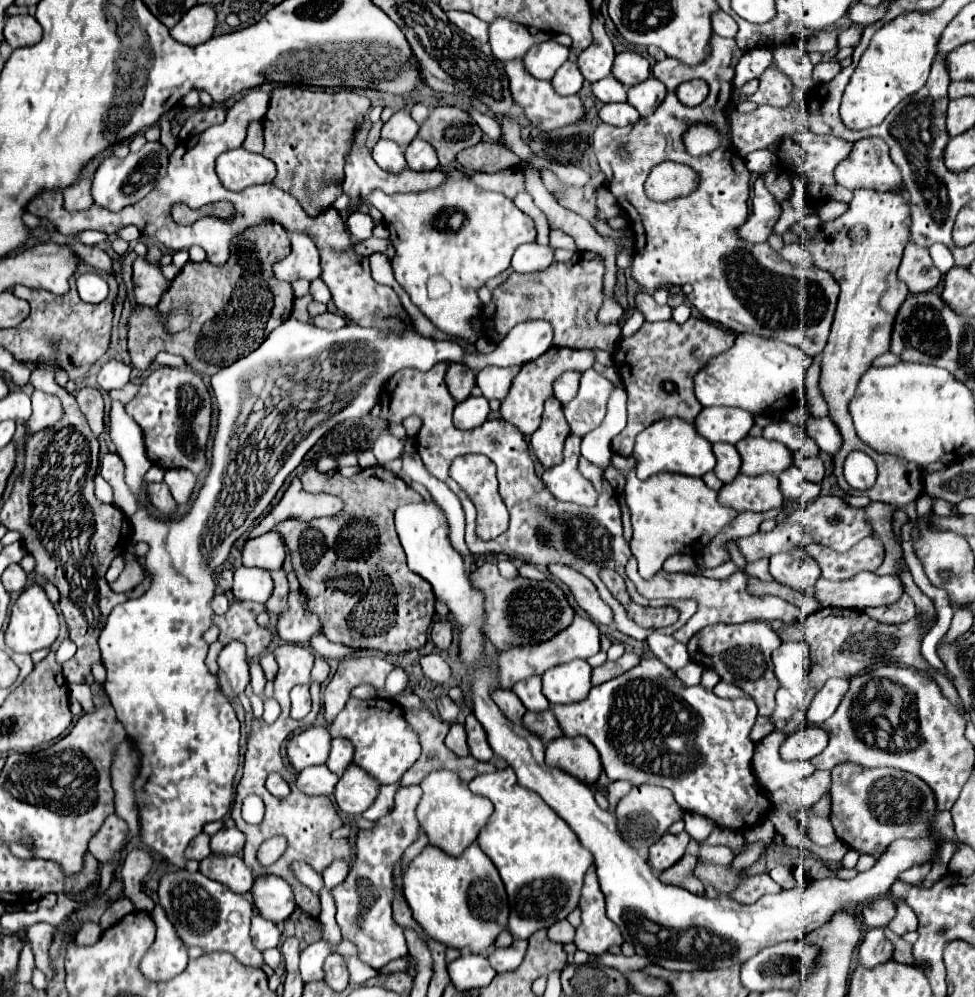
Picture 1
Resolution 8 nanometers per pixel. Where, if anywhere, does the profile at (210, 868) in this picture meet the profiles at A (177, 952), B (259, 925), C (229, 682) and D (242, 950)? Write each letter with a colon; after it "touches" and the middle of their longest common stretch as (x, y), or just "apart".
A: apart
B: apart
C: apart
D: touches (220, 882)

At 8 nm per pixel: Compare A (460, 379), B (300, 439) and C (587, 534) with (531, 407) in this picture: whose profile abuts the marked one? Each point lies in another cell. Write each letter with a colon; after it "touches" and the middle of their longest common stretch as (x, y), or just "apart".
A: apart
B: touches (536, 357)
C: touches (514, 426)

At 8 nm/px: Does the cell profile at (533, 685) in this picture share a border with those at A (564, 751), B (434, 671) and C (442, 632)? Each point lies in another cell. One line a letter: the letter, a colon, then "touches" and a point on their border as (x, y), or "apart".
A: apart
B: apart
C: apart

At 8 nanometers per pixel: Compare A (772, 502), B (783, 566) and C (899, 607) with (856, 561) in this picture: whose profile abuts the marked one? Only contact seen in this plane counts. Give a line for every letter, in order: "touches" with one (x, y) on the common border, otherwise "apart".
A: apart
B: touches (813, 559)
C: apart

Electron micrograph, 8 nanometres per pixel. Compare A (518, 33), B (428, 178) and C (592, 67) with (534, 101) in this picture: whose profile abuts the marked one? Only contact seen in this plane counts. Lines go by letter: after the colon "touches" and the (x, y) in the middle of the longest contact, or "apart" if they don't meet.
A: touches (513, 59)
B: apart
C: apart

